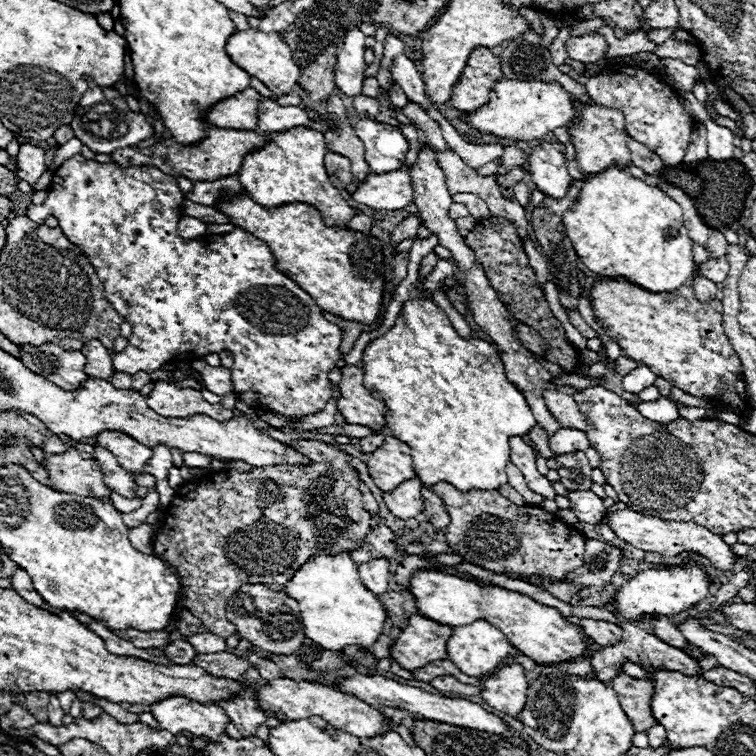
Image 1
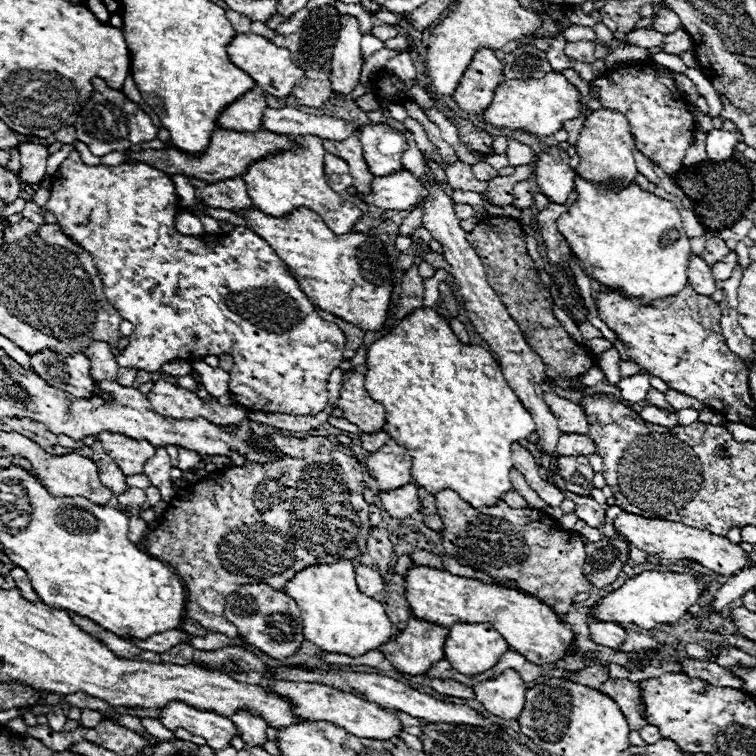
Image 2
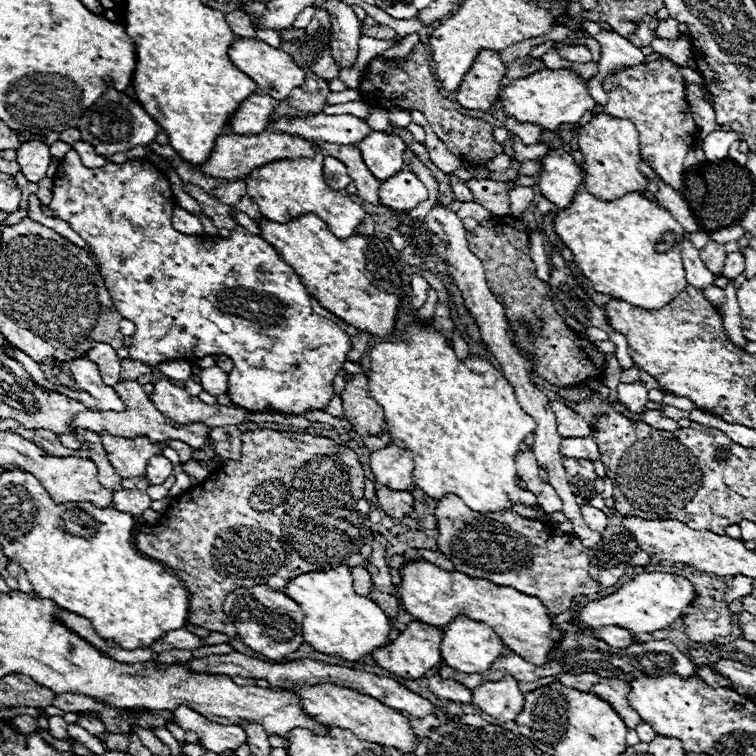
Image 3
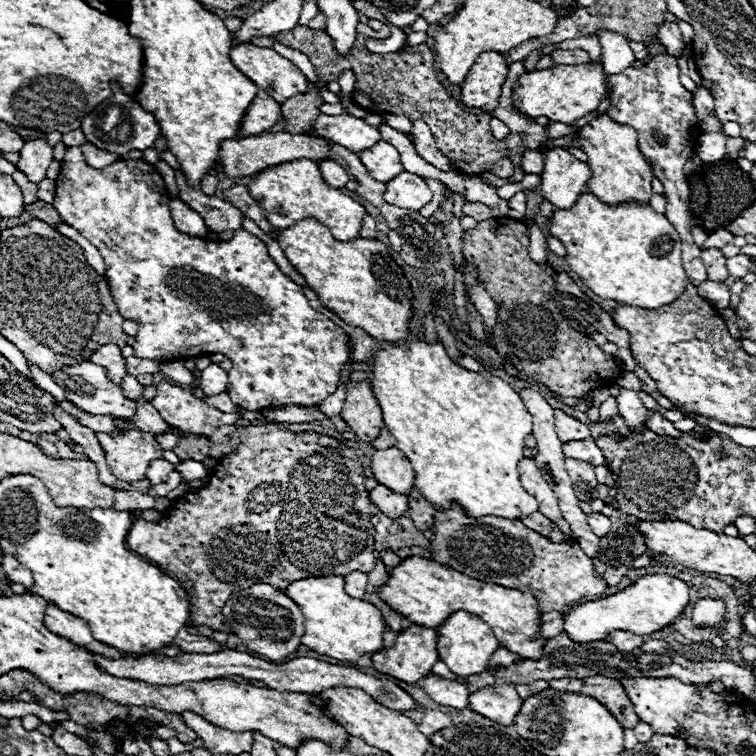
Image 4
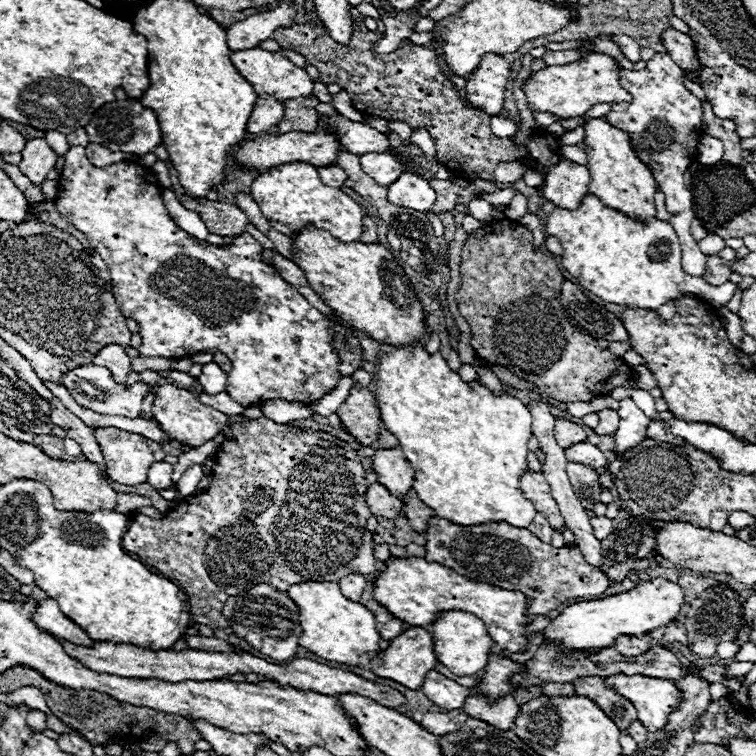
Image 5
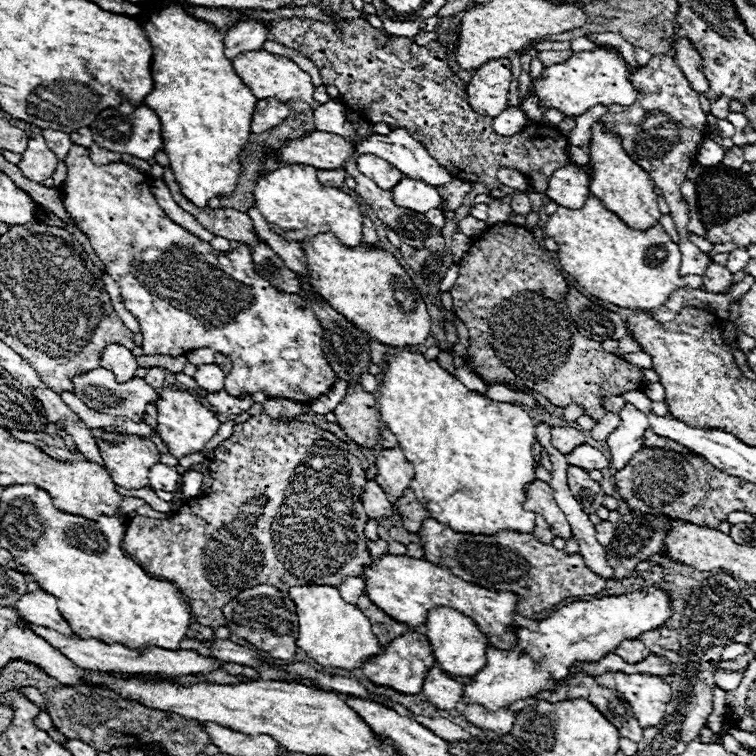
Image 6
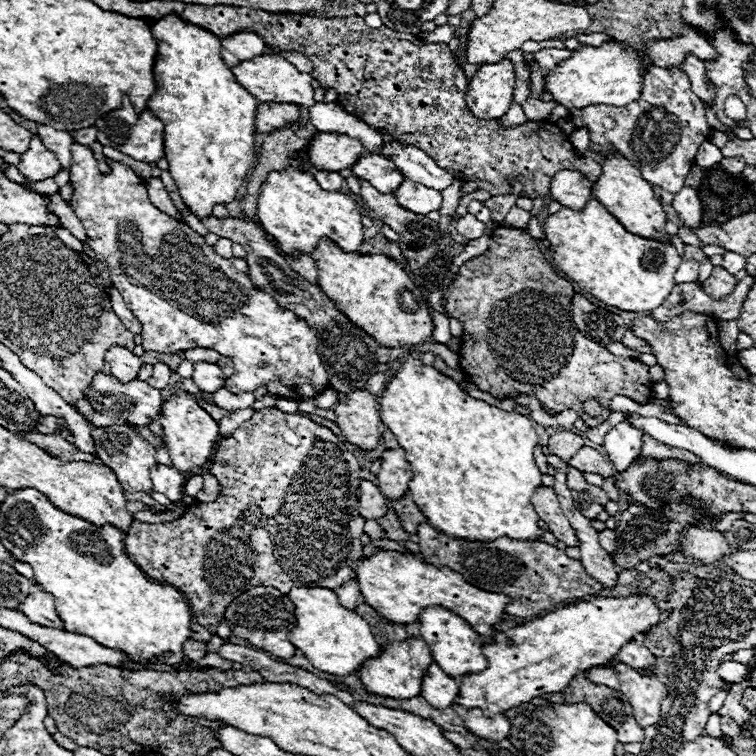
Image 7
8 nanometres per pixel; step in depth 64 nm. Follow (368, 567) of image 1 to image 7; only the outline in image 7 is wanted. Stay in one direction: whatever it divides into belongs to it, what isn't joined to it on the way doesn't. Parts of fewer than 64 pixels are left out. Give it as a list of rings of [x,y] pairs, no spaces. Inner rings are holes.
[[[356,580],[344,582],[340,588],[336,588],[336,594],[338,594],[338,604],[346,606],[346,610],[356,610],[358,602],[362,600],[362,594],[358,590],[358,582]]]

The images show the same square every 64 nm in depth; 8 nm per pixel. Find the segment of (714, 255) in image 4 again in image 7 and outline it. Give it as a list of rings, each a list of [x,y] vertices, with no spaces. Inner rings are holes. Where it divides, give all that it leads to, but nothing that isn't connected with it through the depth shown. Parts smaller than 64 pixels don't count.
[[[714,266],[712,276],[702,282],[702,292],[720,300],[720,298],[726,298],[736,288],[736,284],[738,284],[738,280],[730,272],[726,272],[720,266]]]

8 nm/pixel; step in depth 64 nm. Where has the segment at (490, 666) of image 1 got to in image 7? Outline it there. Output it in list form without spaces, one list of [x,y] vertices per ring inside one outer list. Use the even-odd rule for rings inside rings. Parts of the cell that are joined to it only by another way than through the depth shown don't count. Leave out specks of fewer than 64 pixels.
[[[430,606],[430,608],[422,610],[422,614],[418,618],[418,636],[424,638],[426,644],[430,644],[434,662],[448,676],[474,674],[474,672],[480,672],[486,668],[486,658],[482,654],[482,646],[484,646],[482,636],[478,636],[464,618],[460,618],[458,614],[454,614],[446,608]]]

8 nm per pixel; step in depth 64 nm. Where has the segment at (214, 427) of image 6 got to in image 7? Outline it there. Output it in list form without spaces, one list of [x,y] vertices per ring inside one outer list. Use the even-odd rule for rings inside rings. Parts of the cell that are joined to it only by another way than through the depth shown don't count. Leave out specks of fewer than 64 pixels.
[[[186,392],[182,394],[172,394],[164,402],[164,410],[160,416],[160,424],[164,428],[164,442],[170,452],[170,460],[174,468],[180,474],[192,474],[194,470],[202,468],[204,464],[210,462],[212,452],[218,442],[218,424],[212,420],[212,416],[200,408]]]

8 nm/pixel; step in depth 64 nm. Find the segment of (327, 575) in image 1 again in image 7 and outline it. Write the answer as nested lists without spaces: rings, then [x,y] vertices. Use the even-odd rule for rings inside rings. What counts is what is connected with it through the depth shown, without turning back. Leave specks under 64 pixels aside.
[[[294,588],[288,592],[288,598],[296,606],[296,628],[288,634],[288,638],[298,650],[304,652],[314,668],[332,676],[346,676],[356,672],[364,660],[380,654],[380,646],[370,632],[370,624],[356,612],[342,608],[334,590]]]

